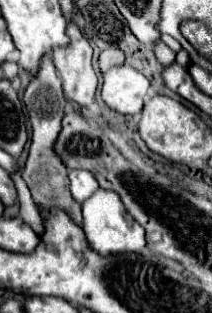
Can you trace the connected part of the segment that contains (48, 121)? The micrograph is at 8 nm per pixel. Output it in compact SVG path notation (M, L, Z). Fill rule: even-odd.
M46 58L46 66L42 66L42 70L38 70L36 78L28 84L26 92L24 92L24 104L32 122L32 146L30 146L30 154L28 154L28 162L22 170L22 178L26 180L32 198L36 204L52 208L58 206L62 210L66 210L78 224L82 222L82 210L80 206L70 198L70 190L68 190L68 172L62 166L62 162L58 162L58 156L52 150L54 138L58 136L60 120L64 116L64 104L66 98L62 94L62 86L60 86L60 78L54 70L54 64L50 58Z

